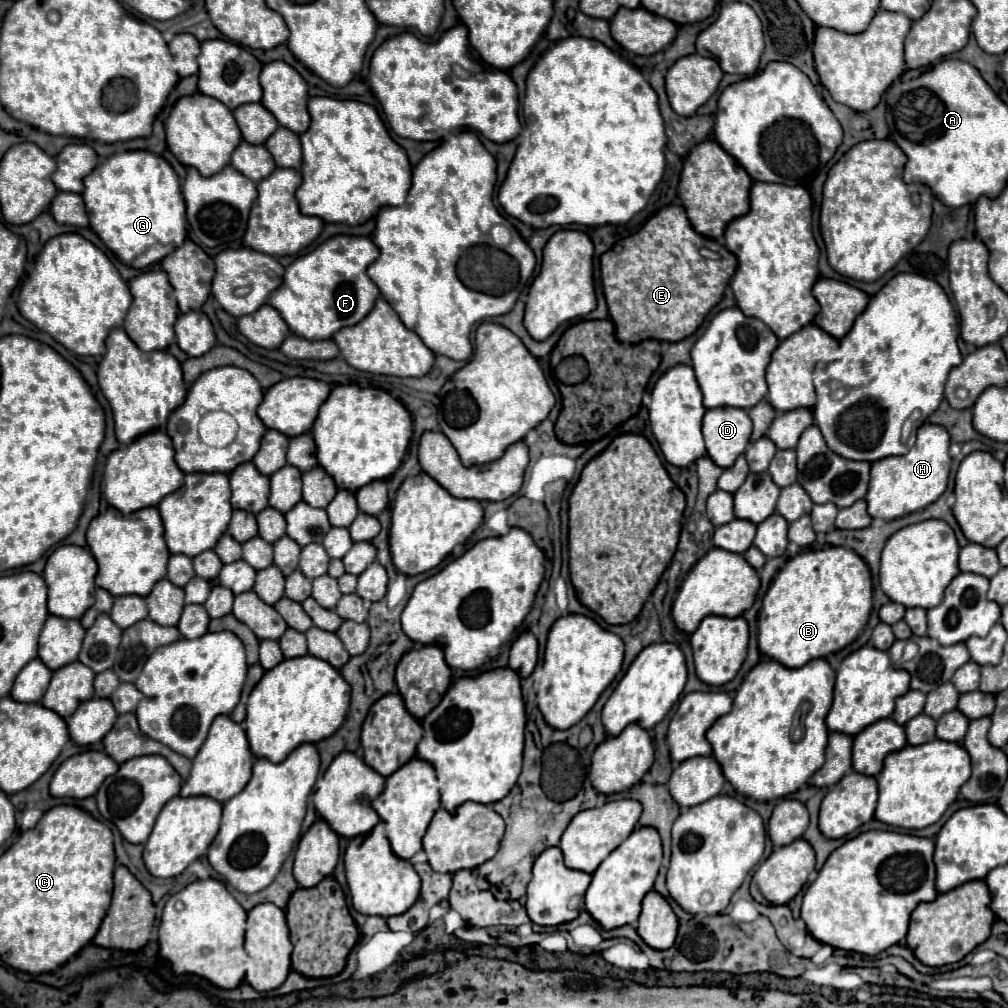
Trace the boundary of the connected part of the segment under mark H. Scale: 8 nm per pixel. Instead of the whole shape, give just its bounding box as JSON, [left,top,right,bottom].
[865,422,951,520]

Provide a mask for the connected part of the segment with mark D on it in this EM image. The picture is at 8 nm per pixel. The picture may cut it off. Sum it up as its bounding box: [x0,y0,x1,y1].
[703,408,751,468]

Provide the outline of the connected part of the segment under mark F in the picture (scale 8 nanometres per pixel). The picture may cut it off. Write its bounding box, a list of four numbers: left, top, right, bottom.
[269,236,379,340]

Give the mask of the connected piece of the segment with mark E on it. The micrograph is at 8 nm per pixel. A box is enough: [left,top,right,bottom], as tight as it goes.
[601,206,737,344]

